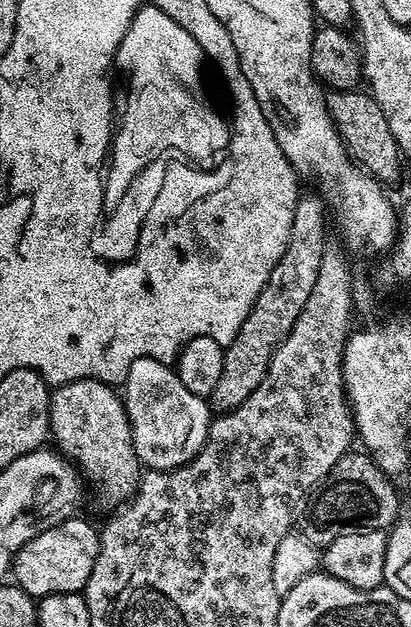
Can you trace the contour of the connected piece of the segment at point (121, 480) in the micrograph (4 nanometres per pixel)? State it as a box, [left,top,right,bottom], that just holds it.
[49,377,142,505]

